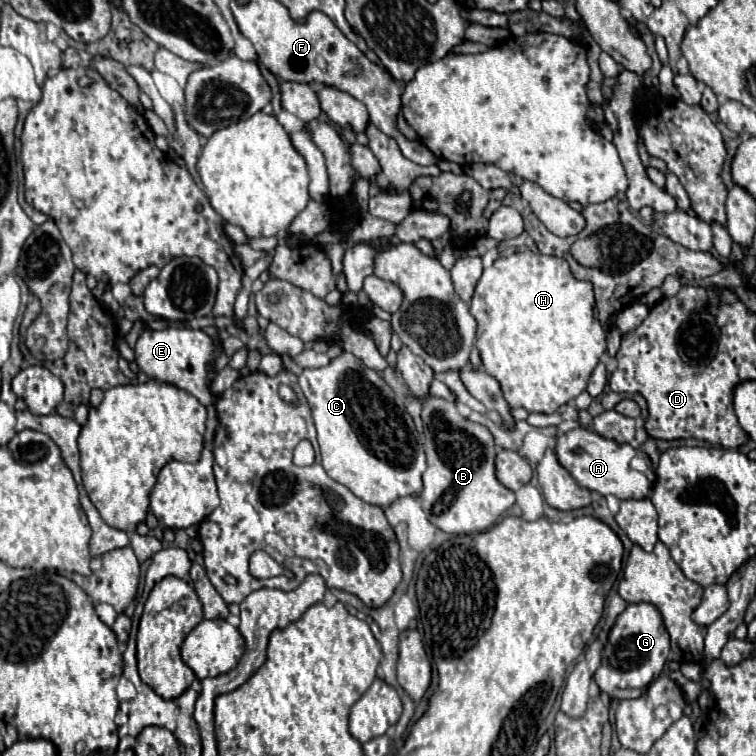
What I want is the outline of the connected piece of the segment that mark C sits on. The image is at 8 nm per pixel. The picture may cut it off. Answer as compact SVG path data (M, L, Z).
M343 351L325 367L303 369L303 373L299 375L299 385L311 405L323 467L333 481L345 485L353 495L357 495L365 503L383 509L393 505L401 497L421 495L421 477L425 471L425 451L421 435L405 409L405 401L393 393L393 389L383 381L383 377L375 369L367 367L353 353Z

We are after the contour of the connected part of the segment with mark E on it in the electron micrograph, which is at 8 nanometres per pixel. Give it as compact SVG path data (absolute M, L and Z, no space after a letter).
M165 327L159 331L145 329L135 345L135 361L143 373L189 391L203 405L209 405L213 401L205 385L205 379L207 379L207 365L215 361L217 355L219 353L215 351L213 337L209 337L201 329L185 329L185 327Z

